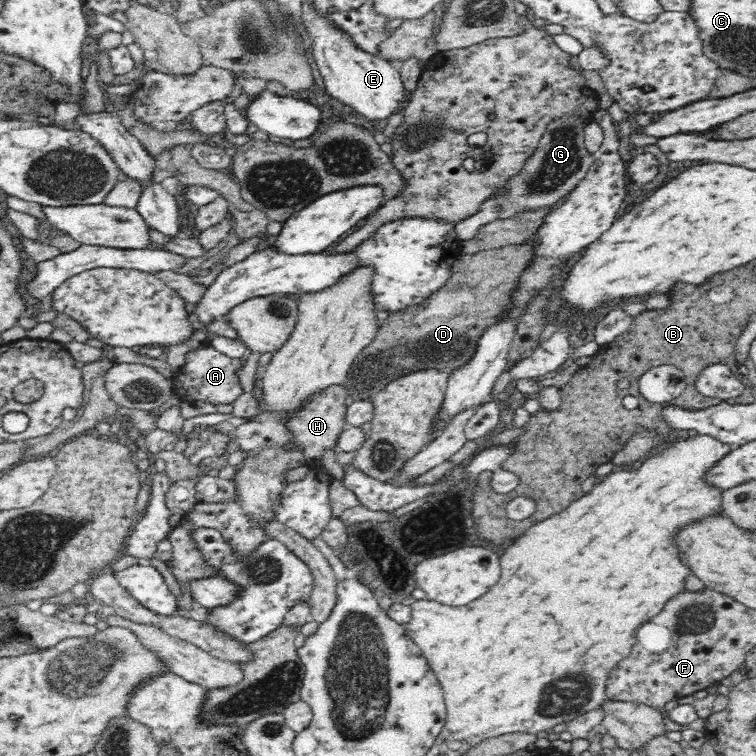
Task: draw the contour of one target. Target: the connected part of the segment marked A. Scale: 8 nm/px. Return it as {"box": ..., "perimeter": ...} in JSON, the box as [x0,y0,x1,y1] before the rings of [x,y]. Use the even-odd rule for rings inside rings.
{"box":[171,346,243,404],"perimeter":[[[207,346],[186,353],[185,365],[175,373],[171,381],[176,396],[181,400],[193,402],[208,402],[208,404],[232,404],[243,393],[236,369],[242,368],[242,360],[229,358],[218,352],[214,347]]]}

